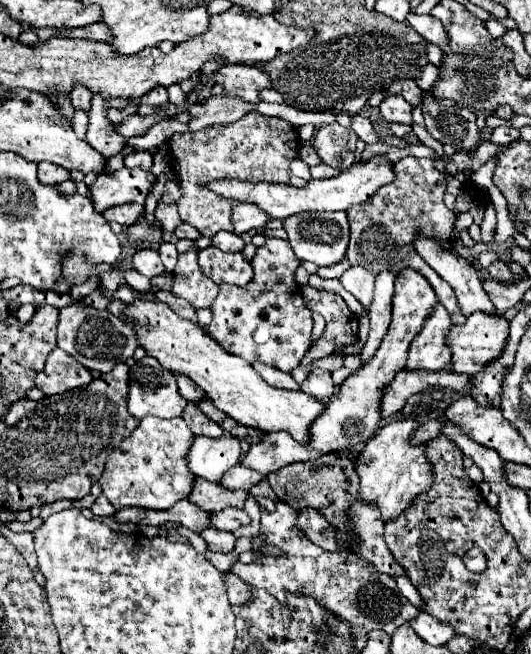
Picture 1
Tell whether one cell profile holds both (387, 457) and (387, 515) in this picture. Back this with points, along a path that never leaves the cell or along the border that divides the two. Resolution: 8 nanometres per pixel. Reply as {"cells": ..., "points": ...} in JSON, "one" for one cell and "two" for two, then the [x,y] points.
{"cells":"one","points":[[392,491]]}

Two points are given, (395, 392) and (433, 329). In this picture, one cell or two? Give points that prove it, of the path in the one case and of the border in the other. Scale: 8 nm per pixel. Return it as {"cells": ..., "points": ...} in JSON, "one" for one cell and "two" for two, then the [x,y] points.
{"cells":"two","points":[[406,368],[408,368],[409,370],[429,369],[430,371],[439,371],[440,369],[444,370],[450,367]]}

